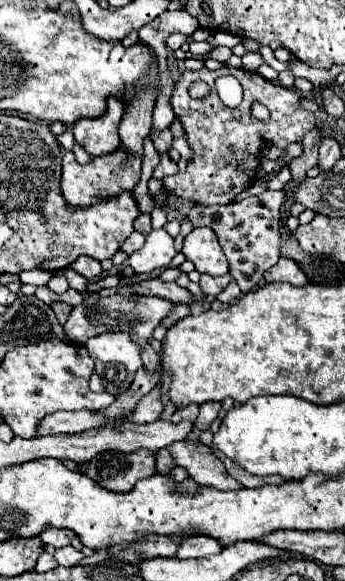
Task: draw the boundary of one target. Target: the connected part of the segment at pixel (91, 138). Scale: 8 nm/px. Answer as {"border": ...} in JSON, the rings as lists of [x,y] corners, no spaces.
{"border":[[[109,95],[107,99],[107,113],[97,119],[79,119],[73,125],[75,141],[85,147],[85,151],[93,157],[105,155],[109,151],[115,151],[121,141],[117,135],[117,127],[121,123],[125,103],[121,103],[121,97]]]}

